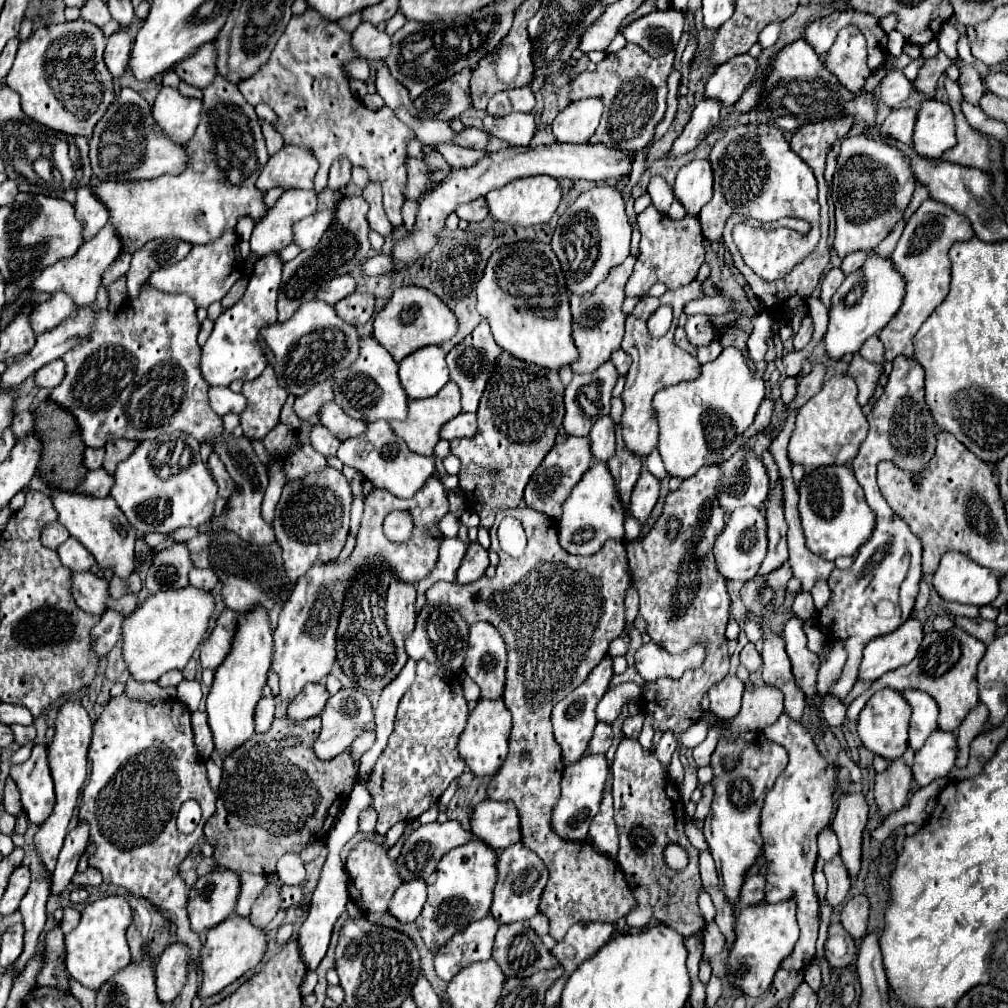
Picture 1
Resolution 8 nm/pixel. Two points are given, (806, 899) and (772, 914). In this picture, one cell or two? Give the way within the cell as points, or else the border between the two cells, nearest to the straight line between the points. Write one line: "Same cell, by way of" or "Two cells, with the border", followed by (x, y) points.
Two cells, with the border (765, 900), (767, 903), (775, 904), (776, 902), (793, 898), (794, 902), (797, 902), (797, 921), (800, 927), (800, 937), (794, 948)

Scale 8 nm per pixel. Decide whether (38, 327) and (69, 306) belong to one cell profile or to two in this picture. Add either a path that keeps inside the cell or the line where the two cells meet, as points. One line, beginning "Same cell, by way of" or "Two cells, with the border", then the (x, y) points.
Same cell, by way of (53, 320)

